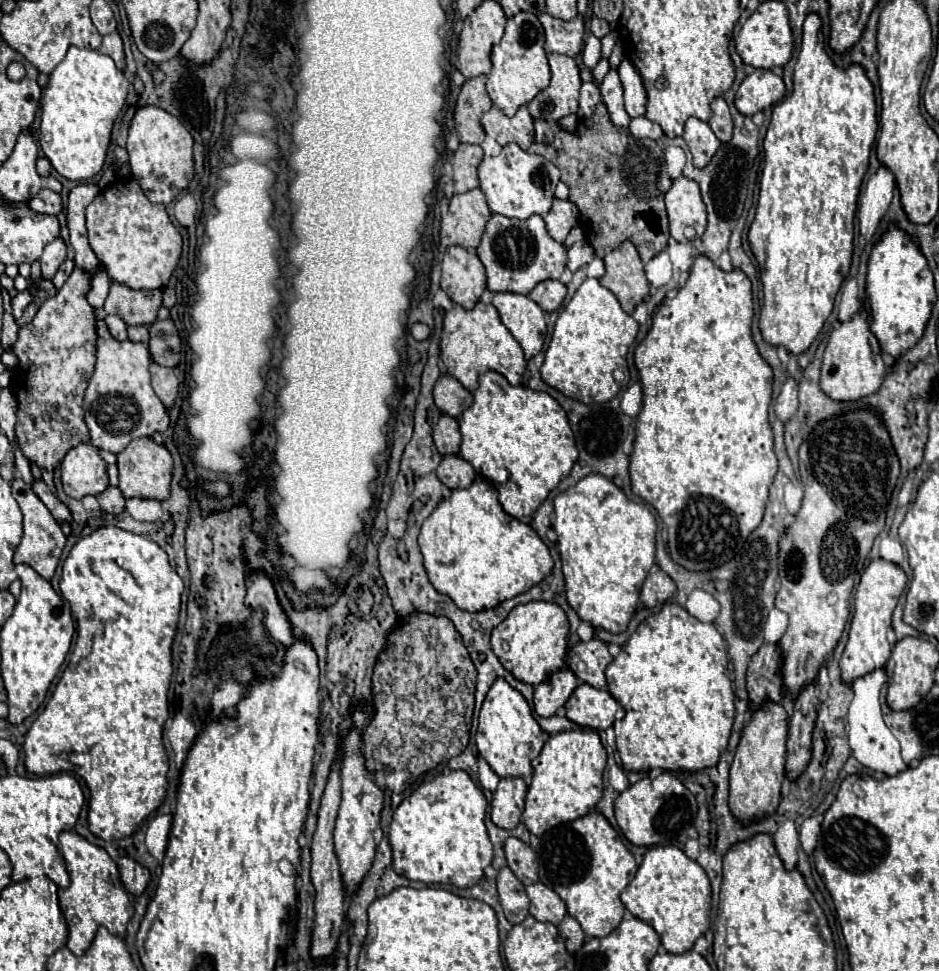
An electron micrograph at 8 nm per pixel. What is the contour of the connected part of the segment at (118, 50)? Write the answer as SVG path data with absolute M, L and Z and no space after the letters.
M113 31L113 33L109 33L109 35L105 35L105 37L103 37L103 43L101 43L99 51L101 51L101 53L105 53L105 55L109 55L109 57L115 61L117 69L125 69L123 43L121 43L121 37L119 37L119 33L117 33L117 31Z

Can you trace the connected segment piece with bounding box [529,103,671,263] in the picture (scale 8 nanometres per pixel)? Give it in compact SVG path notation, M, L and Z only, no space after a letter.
M603 103L597 105L593 117L579 121L573 133L559 129L551 145L533 143L529 151L543 155L561 171L561 181L569 187L569 201L575 203L579 209L579 215L581 215L579 225L585 231L585 237L595 249L597 257L603 257L605 253L617 249L623 241L631 241L637 247L641 261L647 263L649 259L653 259L657 253L661 253L667 247L669 227L667 227L663 195L671 187L671 177L665 167L663 147L653 139L635 139L629 133L629 129L615 127Z

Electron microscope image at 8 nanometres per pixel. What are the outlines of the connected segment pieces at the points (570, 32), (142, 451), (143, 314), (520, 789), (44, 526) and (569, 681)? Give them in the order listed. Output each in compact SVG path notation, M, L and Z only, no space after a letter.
M541 13L539 21L545 27L547 53L563 53L569 57L577 57L583 45L583 33L585 33L585 23L581 15L577 15L573 21L561 21L551 17L549 13Z
M139 437L131 441L117 455L117 467L119 467L119 489L125 497L141 497L155 501L165 501L169 497L173 459L171 453L163 445L157 445L151 437Z
M111 283L109 297L105 299L105 313L121 317L127 325L153 325L157 309L161 307L161 289L129 289L121 283Z
M505 777L499 781L491 801L491 821L503 829L515 829L523 815L527 785L521 777Z
M21 477L11 479L11 491L13 491L15 501L21 507L21 513L23 513L23 537L15 549L13 563L25 563L25 565L33 567L41 577L51 579L57 569L61 551L65 547L65 535L63 535L59 523L49 513L49 509L43 505L43 501L33 493L33 489Z
M559 669L551 673L549 679L535 687L535 711L541 717L551 717L577 687L577 677L571 669Z

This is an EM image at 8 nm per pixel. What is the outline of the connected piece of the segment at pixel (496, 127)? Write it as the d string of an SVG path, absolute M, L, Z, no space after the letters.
M491 107L483 117L483 129L499 145L517 143L521 149L527 149L533 143L533 119L527 107L521 107L513 117L507 117L499 107Z

